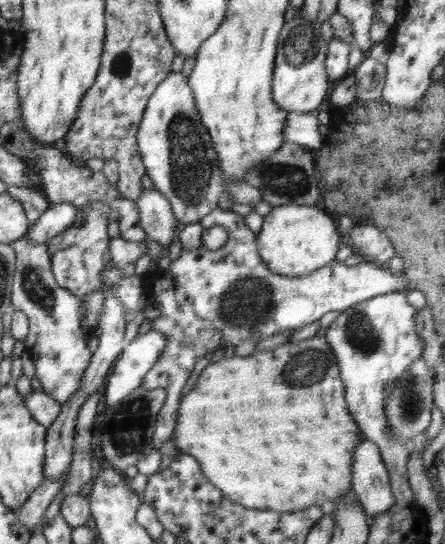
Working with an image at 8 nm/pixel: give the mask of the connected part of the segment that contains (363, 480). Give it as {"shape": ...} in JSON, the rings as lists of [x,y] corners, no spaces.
{"shape":[[[361,440],[353,452],[351,491],[365,508],[369,525],[377,514],[387,513],[395,504],[386,465],[372,441]]]}

